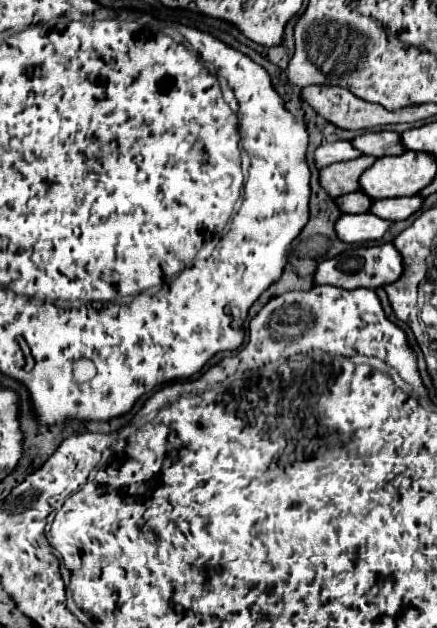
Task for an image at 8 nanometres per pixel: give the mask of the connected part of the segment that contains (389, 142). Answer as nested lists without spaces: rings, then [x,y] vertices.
[[[366,132],[362,136],[356,136],[352,140],[352,146],[356,150],[360,150],[362,154],[368,152],[388,152],[388,154],[368,154],[368,156],[398,156],[404,152],[402,144],[400,144],[400,134],[396,132]]]

